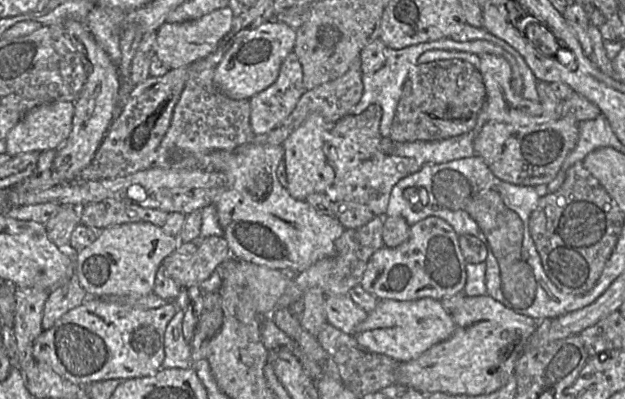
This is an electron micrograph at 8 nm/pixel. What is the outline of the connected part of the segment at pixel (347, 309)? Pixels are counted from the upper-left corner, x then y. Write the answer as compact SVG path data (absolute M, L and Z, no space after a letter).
M346 295L328 296L325 299L326 321L342 332L352 335L367 314Z

